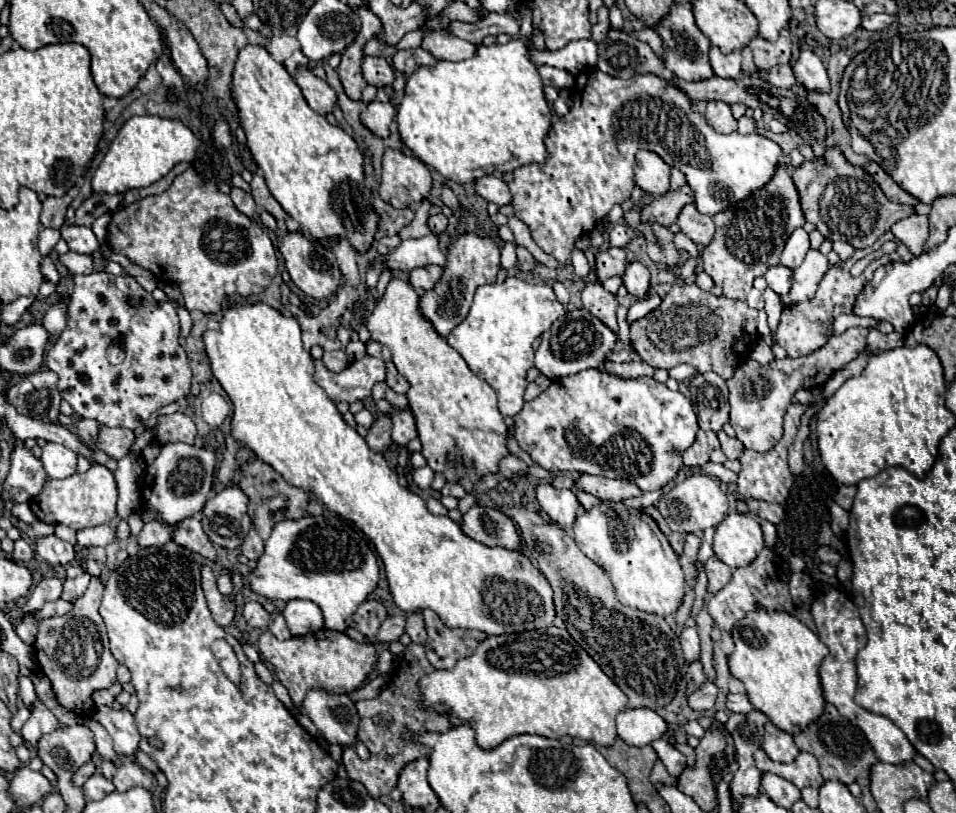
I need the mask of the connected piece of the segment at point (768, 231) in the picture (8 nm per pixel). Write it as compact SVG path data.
M778 164L766 186L754 190L736 206L714 214L714 222L716 234L700 254L702 268L708 276L712 276L714 284L722 286L726 298L746 300L752 280L780 262L780 252L784 250L786 240L806 222L796 184L792 180L792 170L786 164Z

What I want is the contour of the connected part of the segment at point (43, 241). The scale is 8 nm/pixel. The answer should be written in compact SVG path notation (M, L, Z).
M44 228L38 238L40 238L38 248L40 248L40 252L46 256L46 254L54 248L54 244L60 240L60 232L58 232L58 230L50 230L50 228Z

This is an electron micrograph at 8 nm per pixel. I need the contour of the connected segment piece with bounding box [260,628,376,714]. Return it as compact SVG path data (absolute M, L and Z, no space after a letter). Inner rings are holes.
M270 630L260 636L260 654L266 662L274 666L278 680L286 686L292 702L294 714L302 706L302 700L310 688L322 688L334 694L346 694L356 688L370 676L376 664L376 650L372 644L362 644L348 638L344 632L336 630L318 630L308 636L292 636L288 640L278 640Z

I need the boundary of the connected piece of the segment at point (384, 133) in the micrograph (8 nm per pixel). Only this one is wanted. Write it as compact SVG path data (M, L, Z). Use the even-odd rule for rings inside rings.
M374 100L360 114L360 120L376 138L388 138L390 136L390 122L394 120L394 114L396 114L396 108L390 102Z

